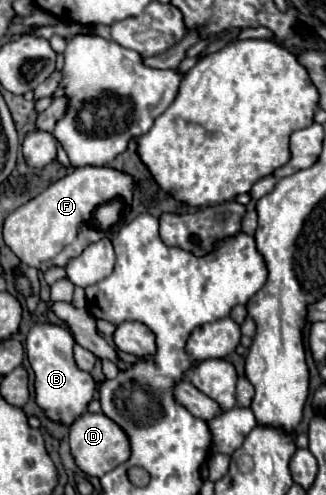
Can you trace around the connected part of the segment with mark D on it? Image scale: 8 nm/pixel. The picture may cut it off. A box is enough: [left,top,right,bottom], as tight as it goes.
[69,412,129,478]

